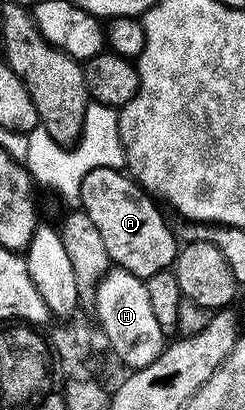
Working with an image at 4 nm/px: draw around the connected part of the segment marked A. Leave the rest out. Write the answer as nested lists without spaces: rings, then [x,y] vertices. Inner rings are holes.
[[[95,168],[90,170],[90,174],[86,174],[86,178],[82,178],[78,204],[90,218],[90,222],[94,222],[98,234],[102,234],[102,243],[106,246],[109,261],[142,281],[159,272],[169,271],[175,265],[178,251],[177,233],[164,221],[164,216],[155,203],[157,204],[157,201],[145,192],[131,175],[125,174],[121,169]]]

